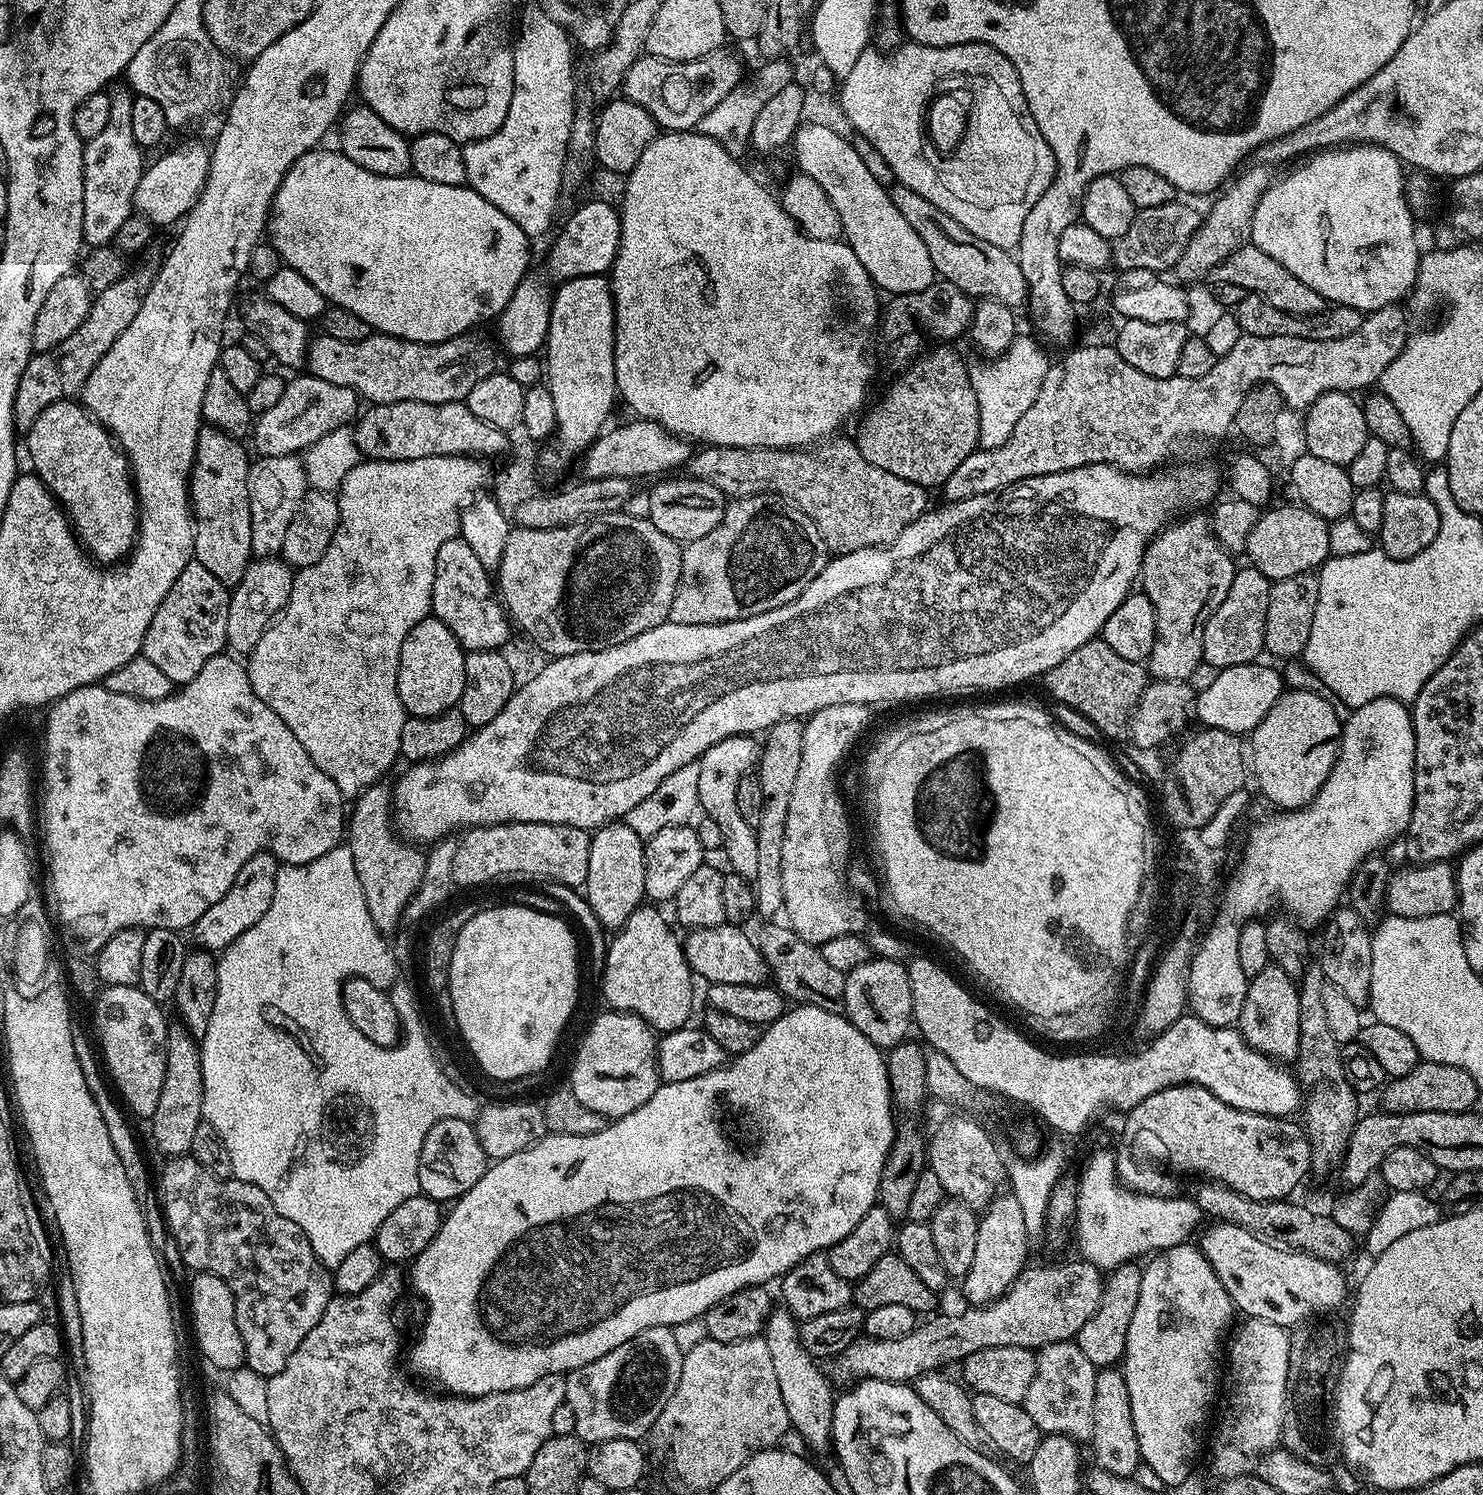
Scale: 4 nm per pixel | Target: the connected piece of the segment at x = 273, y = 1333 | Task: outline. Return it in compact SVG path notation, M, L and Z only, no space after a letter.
M190 1154L169 1159L165 1164L168 1165L160 1176L160 1196L164 1199L164 1220L176 1239L181 1262L192 1268L193 1273L209 1272L220 1276L222 1282L230 1286L247 1368L265 1377L278 1374L278 1370L286 1367L290 1354L298 1350L298 1342L318 1326L326 1306L332 1301L332 1272L314 1254L306 1234L302 1234L290 1218L282 1218L282 1214L274 1210L274 1202L270 1202L258 1186L210 1174L210 1170Z

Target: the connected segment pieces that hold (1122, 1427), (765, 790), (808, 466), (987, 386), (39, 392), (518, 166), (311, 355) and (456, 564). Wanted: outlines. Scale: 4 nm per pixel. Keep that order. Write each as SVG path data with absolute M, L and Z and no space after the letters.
M1119 1367L1099 1369L1096 1373L1097 1381L1094 1385L1094 1434L1090 1441L1095 1467L1109 1471L1110 1474L1135 1477L1136 1467L1141 1467L1138 1433L1134 1431L1134 1418L1130 1410L1130 1390L1126 1390L1126 1378Z
M799 719L782 720L768 729L762 740L758 779L762 786L762 814L754 825L758 842L758 874L752 881L756 891L756 910L764 918L772 918L784 906L782 898L782 838L786 834L786 810L790 810L790 794L798 779L798 766L802 763L802 734L804 725Z
M836 434L825 438L811 446L802 448L713 448L701 447L693 451L692 459L686 468L690 470L691 479L710 482L723 492L725 497L739 498L757 496L763 492L771 492L774 496L796 504L818 526L818 534L826 542L829 553L845 556L854 550L863 548L883 548L892 543L914 522L924 515L929 507L929 493L914 482L906 482L906 478L898 478L898 474L890 474L872 463L866 462L858 450L855 439L843 440L843 435Z
M1018 334L1010 342L1006 351L989 359L989 364L972 364L968 376L974 386L974 394L978 402L978 422L980 423L980 448L997 448L1014 434L1014 426L1018 426L1018 418L1034 406L1034 398L1038 398L1038 390L1042 386L1042 378L1046 374L1050 360L1044 357L1036 342L1035 335Z
M153 263L140 264L133 272L132 269L125 271L124 276L114 282L114 286L95 293L90 314L86 314L86 322L82 322L82 326L78 326L78 330L74 330L74 334L70 334L66 342L58 342L58 346L54 346L54 350L49 352L37 352L33 355L18 382L14 398L17 433L27 433L34 418L38 418L38 414L42 414L46 406L59 400L71 400L83 393L86 378L90 378L94 366L102 362L106 350L110 350L110 346L118 342L118 334L122 334L122 330L126 330L126 326L134 322L138 310L142 310L142 302L146 294L150 294L156 269L157 265Z
M529 2L522 12L523 8L518 16L518 31L512 46L514 94L510 98L510 110L506 110L506 122L502 122L502 126L486 138L467 141L463 149L467 187L482 194L490 206L498 206L498 210L502 210L502 214L506 214L506 218L515 222L528 237L536 238L553 231L552 219L556 216L556 203L562 200L562 174L570 142L572 115L576 112L578 101L572 97L576 92L576 76L572 73L574 44L568 32L549 19L535 2Z
M317 334L308 341L306 368L311 375L322 378L322 382L334 382L334 386L346 386L354 390L357 397L364 399L365 396L369 405L393 404L407 400L431 404L455 400L464 402L467 401L470 390L474 390L476 383L490 375L497 367L497 349L492 349L482 337L476 335L465 334L437 344L423 344L383 334L369 334L366 339L358 342L342 342L342 338Z
M461 538L442 542L442 550L438 550L431 615L443 622L468 652L495 652L503 649L503 644L508 640L510 622L494 591L489 569L478 562L474 550L470 550L470 546L466 546Z

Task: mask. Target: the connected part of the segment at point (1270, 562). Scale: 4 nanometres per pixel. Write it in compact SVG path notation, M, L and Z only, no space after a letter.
M1295 503L1292 504L1285 508L1269 507L1261 511L1254 530L1250 530L1246 549L1247 563L1273 582L1282 578L1294 578L1294 574L1303 572L1315 573L1330 556L1329 521L1318 518L1318 514Z

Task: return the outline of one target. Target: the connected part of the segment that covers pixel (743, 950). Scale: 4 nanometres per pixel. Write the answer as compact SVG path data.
M727 922L713 928L693 928L683 937L684 956L693 973L708 984L734 982L735 984L763 984L770 973L760 953L760 945L744 933L743 927Z

